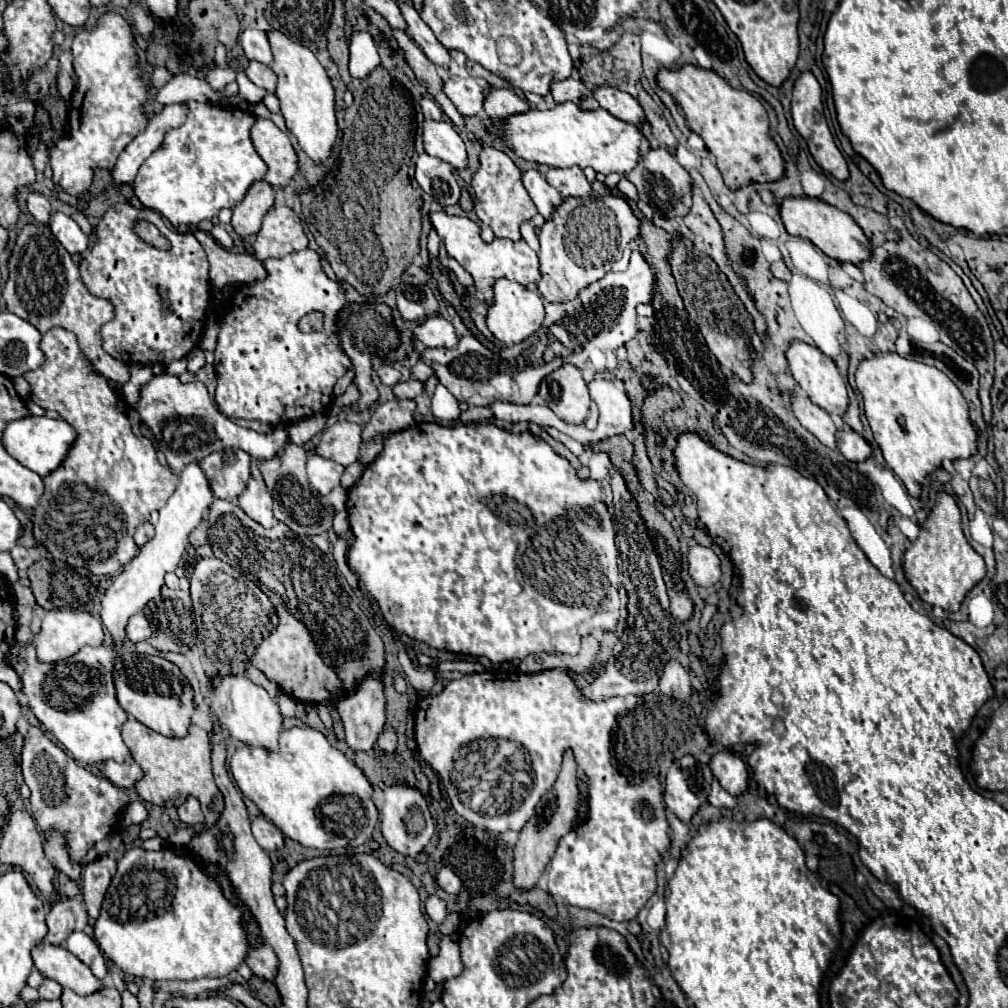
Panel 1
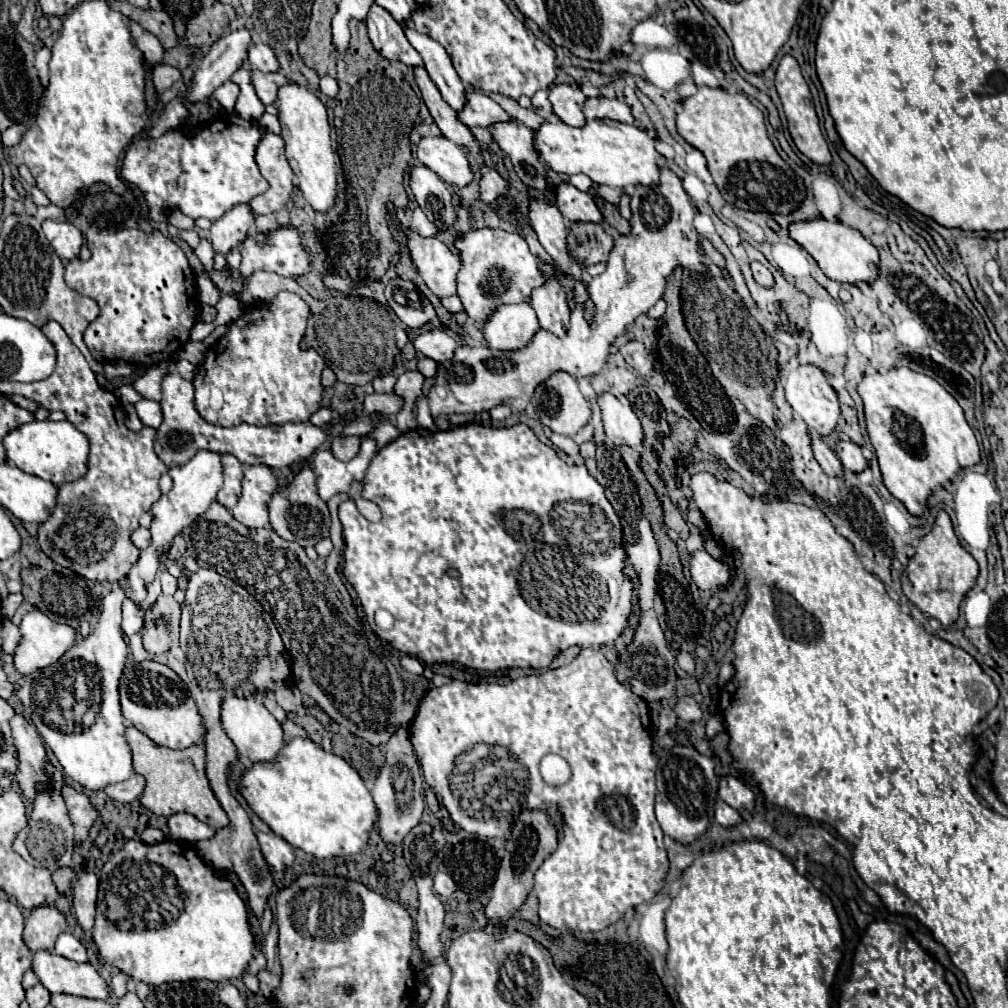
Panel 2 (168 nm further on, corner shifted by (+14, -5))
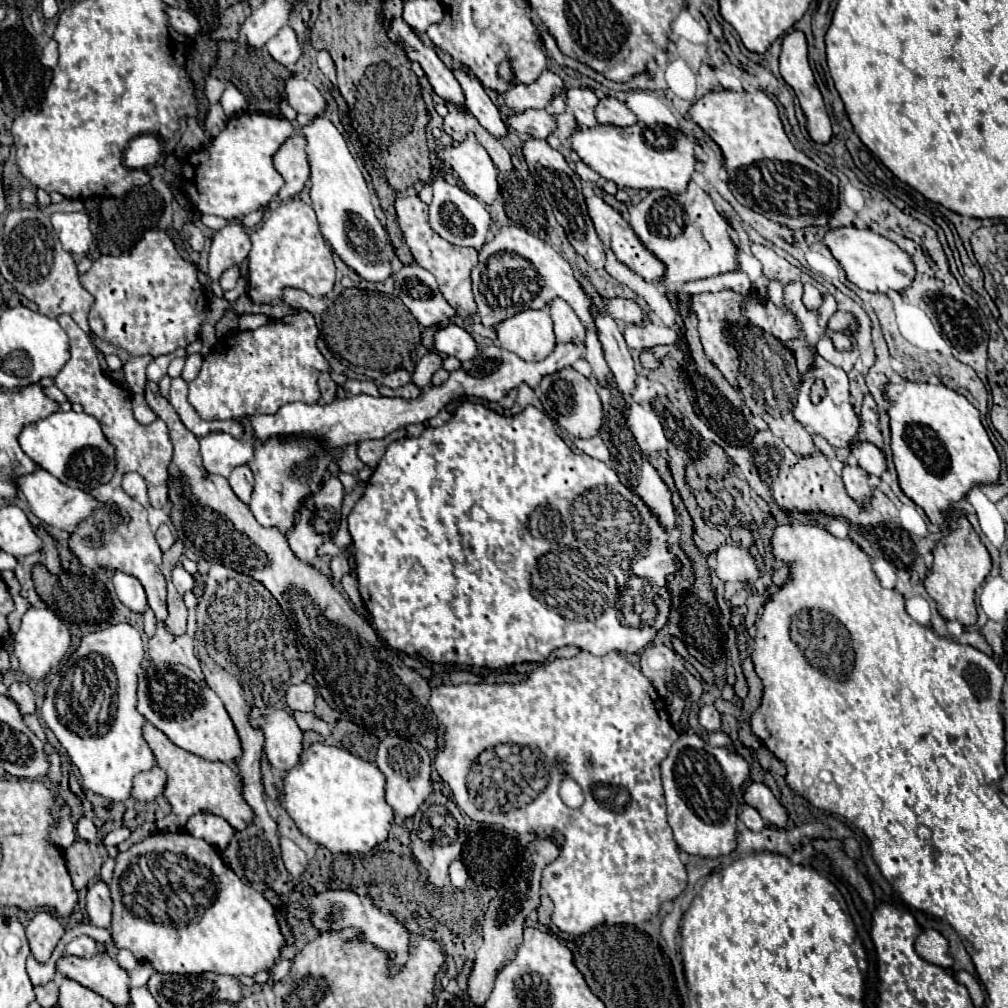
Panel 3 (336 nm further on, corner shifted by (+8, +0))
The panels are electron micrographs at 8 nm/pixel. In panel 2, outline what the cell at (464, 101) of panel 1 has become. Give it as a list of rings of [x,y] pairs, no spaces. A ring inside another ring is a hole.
[[[474,89],[466,91],[466,103],[460,111],[456,111],[456,115],[458,121],[468,127],[490,127],[492,123],[496,123],[496,119],[510,119],[510,115],[500,105],[496,105],[488,95],[478,93]]]

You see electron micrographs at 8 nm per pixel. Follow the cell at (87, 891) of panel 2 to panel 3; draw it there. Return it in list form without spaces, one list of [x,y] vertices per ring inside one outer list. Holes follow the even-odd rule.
[[[98,880],[94,886],[88,888],[86,896],[86,912],[90,916],[90,922],[100,928],[110,928],[112,920],[112,898],[108,886]]]

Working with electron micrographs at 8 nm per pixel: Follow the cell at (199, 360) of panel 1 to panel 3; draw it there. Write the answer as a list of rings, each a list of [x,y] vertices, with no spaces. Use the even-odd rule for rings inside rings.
[[[190,354],[190,356],[186,358],[186,366],[184,366],[184,370],[182,370],[180,376],[182,376],[186,382],[194,380],[196,374],[198,374],[198,370],[200,370],[200,366],[202,366],[202,354]]]

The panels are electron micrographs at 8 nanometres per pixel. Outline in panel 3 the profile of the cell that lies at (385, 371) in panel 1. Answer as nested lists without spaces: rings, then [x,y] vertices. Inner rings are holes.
[[[396,370],[396,372],[390,372],[384,376],[384,386],[388,388],[400,388],[404,384],[408,384],[412,380],[412,374],[408,370]]]

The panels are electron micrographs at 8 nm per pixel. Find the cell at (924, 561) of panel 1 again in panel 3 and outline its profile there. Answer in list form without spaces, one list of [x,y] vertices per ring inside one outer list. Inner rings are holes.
[[[960,518],[958,528],[950,536],[940,540],[932,554],[934,554],[934,566],[930,568],[924,586],[938,604],[938,612],[942,614],[944,620],[958,620],[964,626],[974,626],[978,620],[974,602],[976,590],[992,570],[992,560],[986,546],[982,544],[972,524],[966,518]]]

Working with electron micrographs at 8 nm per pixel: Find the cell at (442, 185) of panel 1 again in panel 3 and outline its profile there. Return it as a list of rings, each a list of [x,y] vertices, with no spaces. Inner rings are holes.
[[[434,178],[432,188],[434,188],[434,198],[430,202],[430,224],[432,224],[432,228],[444,240],[448,240],[456,246],[470,246],[470,248],[482,250],[482,246],[486,244],[490,222],[492,222],[486,206],[476,196],[464,192],[458,186],[448,184],[444,178]]]

